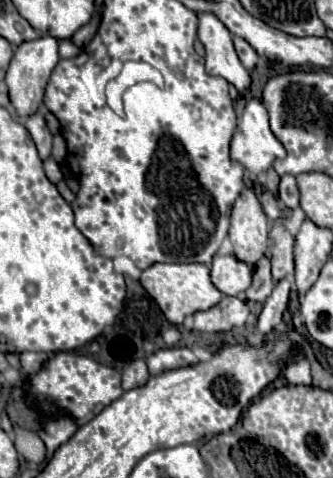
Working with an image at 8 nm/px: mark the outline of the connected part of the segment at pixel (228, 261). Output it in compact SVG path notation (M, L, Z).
M215 255L211 265L211 281L221 293L237 297L251 285L251 267L233 255Z

